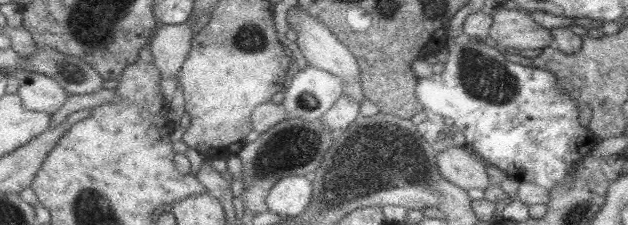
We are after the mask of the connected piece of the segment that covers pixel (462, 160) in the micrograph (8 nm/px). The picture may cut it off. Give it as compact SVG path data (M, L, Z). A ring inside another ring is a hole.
M450 145L447 150L437 154L436 163L440 173L460 188L485 189L491 183L486 162L462 146Z

